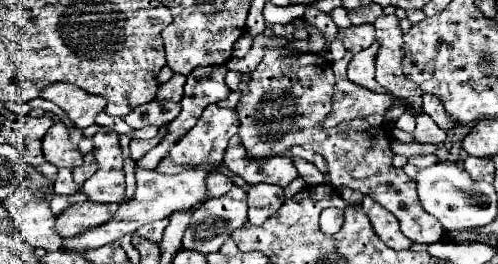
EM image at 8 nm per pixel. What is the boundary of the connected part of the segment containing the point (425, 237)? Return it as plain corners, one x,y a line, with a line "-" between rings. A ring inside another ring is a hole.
267,51
255,71
245,73
239,83
241,99
237,115
241,119
239,137
247,155
263,161
277,155
287,155
293,145
315,151
327,161
327,181
335,187
351,187
363,195
373,197
379,205
389,209
401,225
401,231
415,243
437,243
443,235
441,223
433,219
417,199
415,183
393,167
393,129
389,125
373,127
367,119
353,119
337,127
321,127
331,111
333,95
333,69
327,59
317,53
291,53

